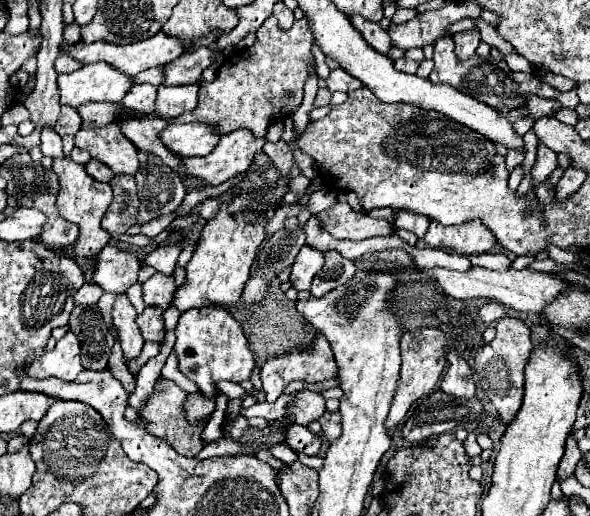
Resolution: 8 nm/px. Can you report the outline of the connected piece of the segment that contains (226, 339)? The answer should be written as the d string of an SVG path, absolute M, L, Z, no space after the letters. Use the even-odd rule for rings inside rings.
M191 308L181 314L179 324L175 328L175 354L179 358L179 370L199 386L205 398L213 398L217 394L219 380L245 382L253 370L253 354L241 330L241 324L225 310L225 308Z

